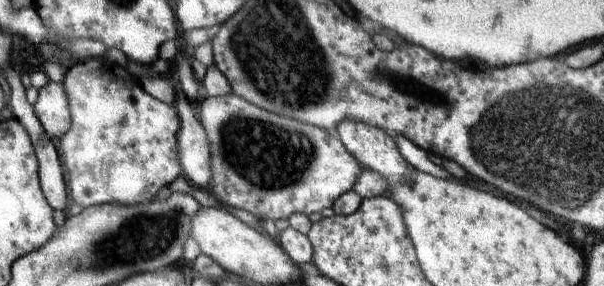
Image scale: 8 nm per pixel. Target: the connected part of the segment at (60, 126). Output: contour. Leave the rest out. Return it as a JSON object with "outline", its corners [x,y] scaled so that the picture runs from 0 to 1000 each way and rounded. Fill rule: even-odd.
{"outline":[[[79,287],[63,311],[61,357],[55,371],[65,430],[89,490],[99,490],[118,451],[118,388],[104,290]]]}

